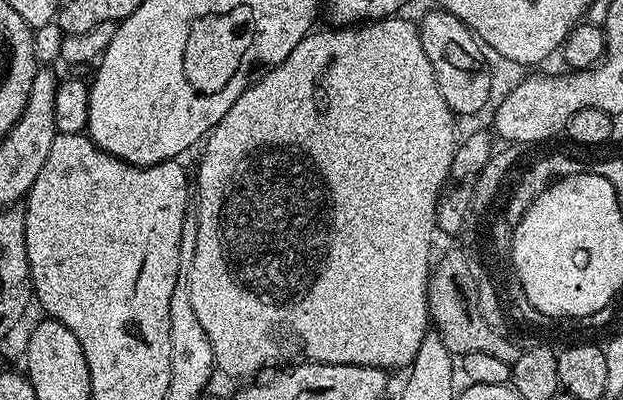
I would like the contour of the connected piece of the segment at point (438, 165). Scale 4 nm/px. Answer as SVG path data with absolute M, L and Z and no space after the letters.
M404 17L377 19L365 22L363 25L340 25L332 29L336 31L313 30L305 39L298 41L298 45L294 45L290 57L286 57L286 61L282 61L282 65L278 65L274 70L268 71L257 83L250 84L242 93L242 97L238 97L238 101L234 101L234 105L230 105L230 113L226 113L226 117L222 117L222 121L218 121L218 125L214 125L214 129L203 140L202 148L204 147L204 152L200 155L200 168L197 169L196 175L194 171L194 214L198 221L198 237L196 238L196 248L190 260L192 268L187 268L186 274L188 277L188 288L190 289L190 305L194 305L194 314L198 317L198 322L202 325L202 329L206 329L206 337L210 337L210 349L212 350L215 366L219 370L221 367L232 379L247 380L249 377L265 370L269 365L275 364L279 360L276 358L284 351L284 343L293 343L304 354L301 356L305 360L314 363L353 363L354 365L366 365L367 367L373 366L377 361L384 361L380 359L392 359L395 357L396 335L398 338L404 339L405 360L411 361L415 359L418 353L418 345L422 345L426 334L425 328L408 326L411 323L418 322L420 314L423 316L426 311L430 268L434 263L434 256L432 257L432 234L437 234L438 231L436 226L436 204L439 202L444 189L442 188L444 181L448 181L450 177L451 162L454 161L458 144L458 136L456 137L457 120L454 118L451 109L446 105L446 97L442 97L442 93L438 89L436 78L434 77L434 69L420 44L420 32L417 24L413 20L411 23L408 19L400 18Z

